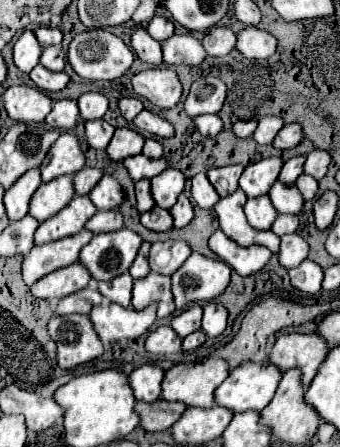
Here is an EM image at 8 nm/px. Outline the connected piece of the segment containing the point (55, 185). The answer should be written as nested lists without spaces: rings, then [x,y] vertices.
[[[67,174],[67,176],[53,178],[51,182],[43,182],[31,198],[29,214],[35,220],[45,222],[53,214],[57,214],[63,206],[67,206],[75,196],[75,190],[71,190],[71,178],[73,176]]]

